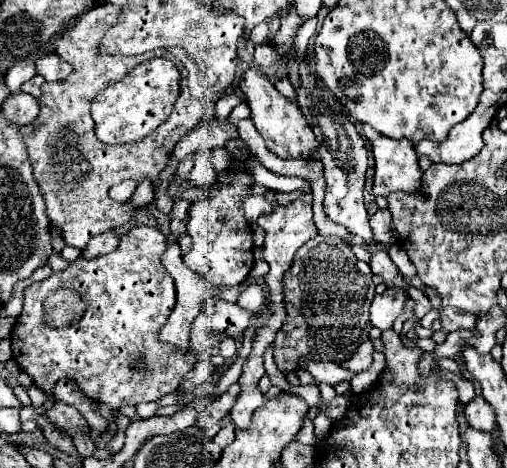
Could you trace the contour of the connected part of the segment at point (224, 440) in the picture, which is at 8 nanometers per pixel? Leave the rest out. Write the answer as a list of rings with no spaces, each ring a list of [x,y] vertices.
[[[226,423],[220,431],[218,431],[218,435],[214,437],[214,443],[218,443],[222,449],[226,447],[226,445],[230,445],[234,441],[234,425],[232,423]]]

